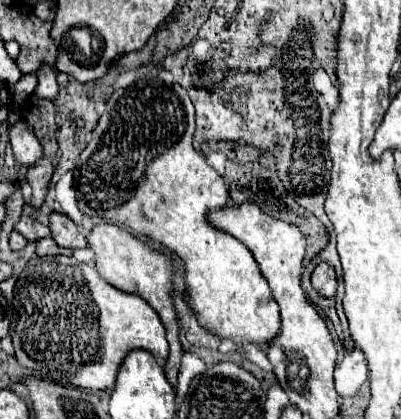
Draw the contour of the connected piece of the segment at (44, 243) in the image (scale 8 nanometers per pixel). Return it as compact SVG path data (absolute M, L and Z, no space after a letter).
M45 237L45 239L41 239L41 241L35 241L35 245L37 245L35 253L37 253L39 257L43 257L43 255L71 255L69 249L59 247L51 237Z

